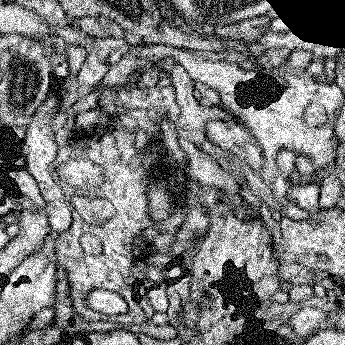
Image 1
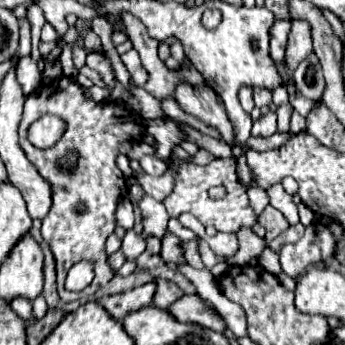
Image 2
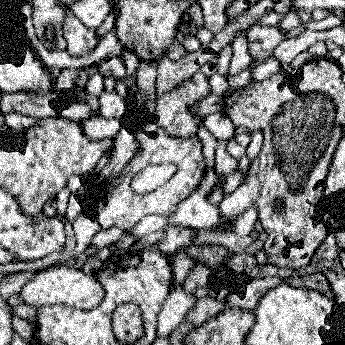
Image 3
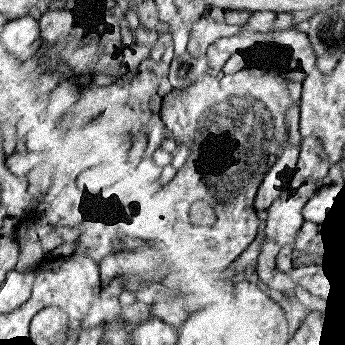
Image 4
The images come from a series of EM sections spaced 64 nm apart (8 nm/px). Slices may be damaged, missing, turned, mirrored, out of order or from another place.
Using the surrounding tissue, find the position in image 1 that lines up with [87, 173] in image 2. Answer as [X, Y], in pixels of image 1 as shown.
[107, 225]

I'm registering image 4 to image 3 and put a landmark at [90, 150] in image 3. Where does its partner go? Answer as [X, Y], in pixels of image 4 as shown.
[16, 181]

